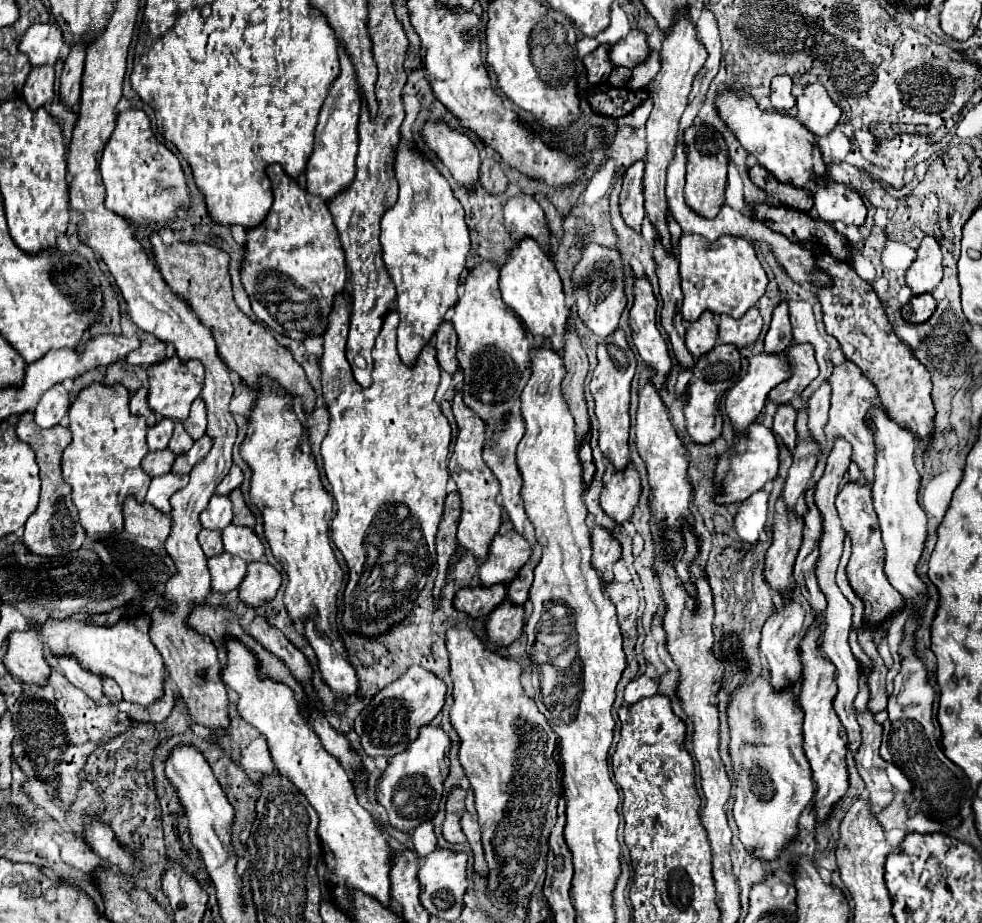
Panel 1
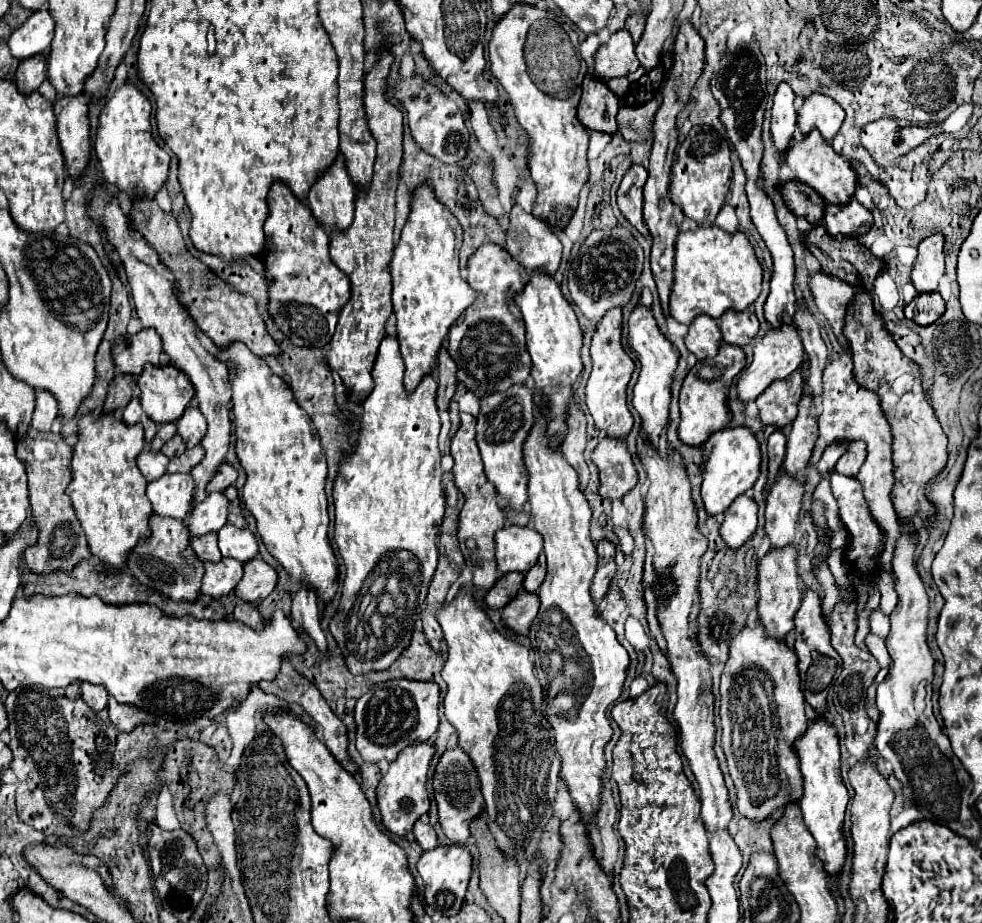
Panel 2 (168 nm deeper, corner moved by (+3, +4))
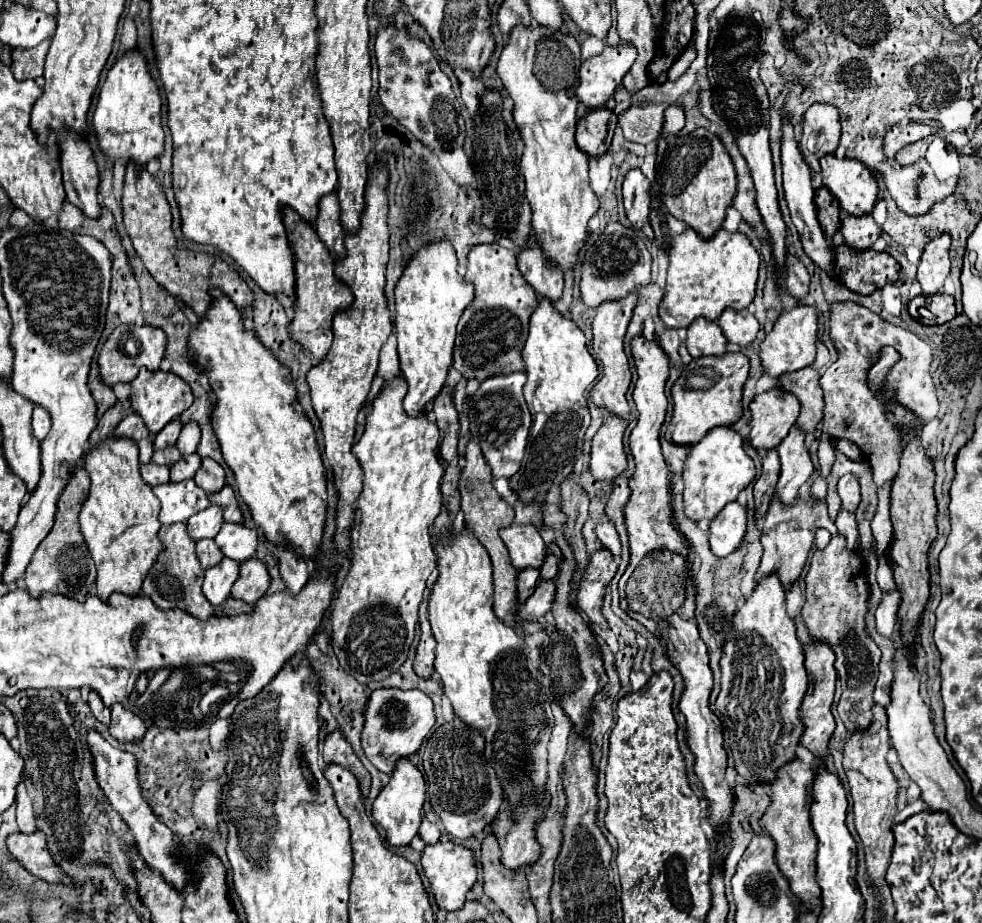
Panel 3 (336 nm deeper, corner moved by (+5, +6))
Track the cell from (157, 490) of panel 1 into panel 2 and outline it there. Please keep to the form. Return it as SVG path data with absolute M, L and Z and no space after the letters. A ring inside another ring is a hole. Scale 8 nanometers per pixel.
M165 473L147 483L147 497L155 513L163 517L185 519L191 509L193 479L187 473Z

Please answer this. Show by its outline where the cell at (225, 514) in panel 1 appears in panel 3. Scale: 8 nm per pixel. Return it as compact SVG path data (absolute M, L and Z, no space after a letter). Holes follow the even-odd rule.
M211 505L207 511L197 513L187 521L187 533L193 541L199 539L213 539L223 525L223 509Z

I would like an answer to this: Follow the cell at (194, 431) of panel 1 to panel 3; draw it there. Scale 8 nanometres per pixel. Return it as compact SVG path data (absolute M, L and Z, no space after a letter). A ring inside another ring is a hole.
M195 421L187 423L179 435L179 441L177 441L177 447L181 451L181 455L191 455L195 453L197 445L199 445L199 439L201 439L201 429Z

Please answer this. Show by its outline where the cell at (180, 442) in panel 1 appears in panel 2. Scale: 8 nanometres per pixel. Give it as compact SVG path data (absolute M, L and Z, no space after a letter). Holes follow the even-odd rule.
M175 435L173 439L169 439L169 441L165 443L165 447L163 447L161 451L163 451L167 457L175 457L175 455L181 455L185 449L187 449L187 447L185 447L183 439L181 439L179 435Z

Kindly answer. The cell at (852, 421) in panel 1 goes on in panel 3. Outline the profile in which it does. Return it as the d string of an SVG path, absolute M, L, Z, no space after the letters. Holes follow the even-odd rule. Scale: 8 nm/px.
M833 303L831 305L831 341L839 353L839 359L823 373L821 389L825 399L825 417L823 433L829 433L835 439L849 439L861 451L865 461L873 469L875 483L881 487L885 481L893 479L899 471L899 455L903 451L903 433L899 427L887 419L889 401L897 401L905 409L911 409L919 419L915 433L933 421L939 413L939 401L935 395L935 383L929 373L933 361L933 349L927 341L915 333L895 327L881 319L877 313L857 305L857 303ZM885 345L891 345L899 351L899 361L889 369L887 379L883 381L883 391L871 391L867 385L867 373L871 365L879 359L879 353Z

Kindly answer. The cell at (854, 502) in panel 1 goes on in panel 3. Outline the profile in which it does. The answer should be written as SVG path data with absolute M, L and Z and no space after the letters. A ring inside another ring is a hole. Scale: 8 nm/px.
M843 475L837 483L839 497L843 501L843 509L855 511L859 501L861 501L861 491L859 491L859 479L855 475Z

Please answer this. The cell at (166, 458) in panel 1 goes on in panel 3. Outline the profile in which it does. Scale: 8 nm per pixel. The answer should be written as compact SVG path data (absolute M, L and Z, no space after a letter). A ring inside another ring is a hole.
M147 463L147 465L141 465L141 477L145 479L147 485L151 487L157 487L157 485L163 485L169 481L169 467L161 467L161 465L155 465L155 463Z

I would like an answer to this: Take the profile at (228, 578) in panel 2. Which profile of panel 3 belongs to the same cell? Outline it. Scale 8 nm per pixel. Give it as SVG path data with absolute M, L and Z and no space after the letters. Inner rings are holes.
M227 557L219 565L205 571L203 593L211 601L211 605L217 607L229 597L231 587L237 581L237 577L239 577L239 563Z

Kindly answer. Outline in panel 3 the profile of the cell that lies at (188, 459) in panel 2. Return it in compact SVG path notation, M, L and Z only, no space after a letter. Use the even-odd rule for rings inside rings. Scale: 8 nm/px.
M197 453L181 457L181 461L177 461L175 465L171 465L171 481L187 481L193 479L195 471L201 465L201 457Z

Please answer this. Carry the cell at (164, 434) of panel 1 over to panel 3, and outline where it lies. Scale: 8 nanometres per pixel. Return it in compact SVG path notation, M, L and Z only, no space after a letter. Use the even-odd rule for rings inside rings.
M171 421L171 425L167 425L167 429L163 429L163 433L155 435L155 449L165 449L177 443L177 437L181 433L181 423L179 421Z

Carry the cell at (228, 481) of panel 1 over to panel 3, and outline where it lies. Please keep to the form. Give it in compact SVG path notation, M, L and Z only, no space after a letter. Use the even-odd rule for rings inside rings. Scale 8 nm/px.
M203 459L203 465L193 479L207 493L215 493L225 485L225 469L213 459Z

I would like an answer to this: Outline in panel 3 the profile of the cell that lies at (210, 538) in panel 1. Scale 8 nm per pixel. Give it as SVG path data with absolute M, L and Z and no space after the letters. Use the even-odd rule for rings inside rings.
M203 539L197 543L197 557L201 561L203 569L209 569L213 565L217 565L223 559L221 549L215 545L213 539Z

